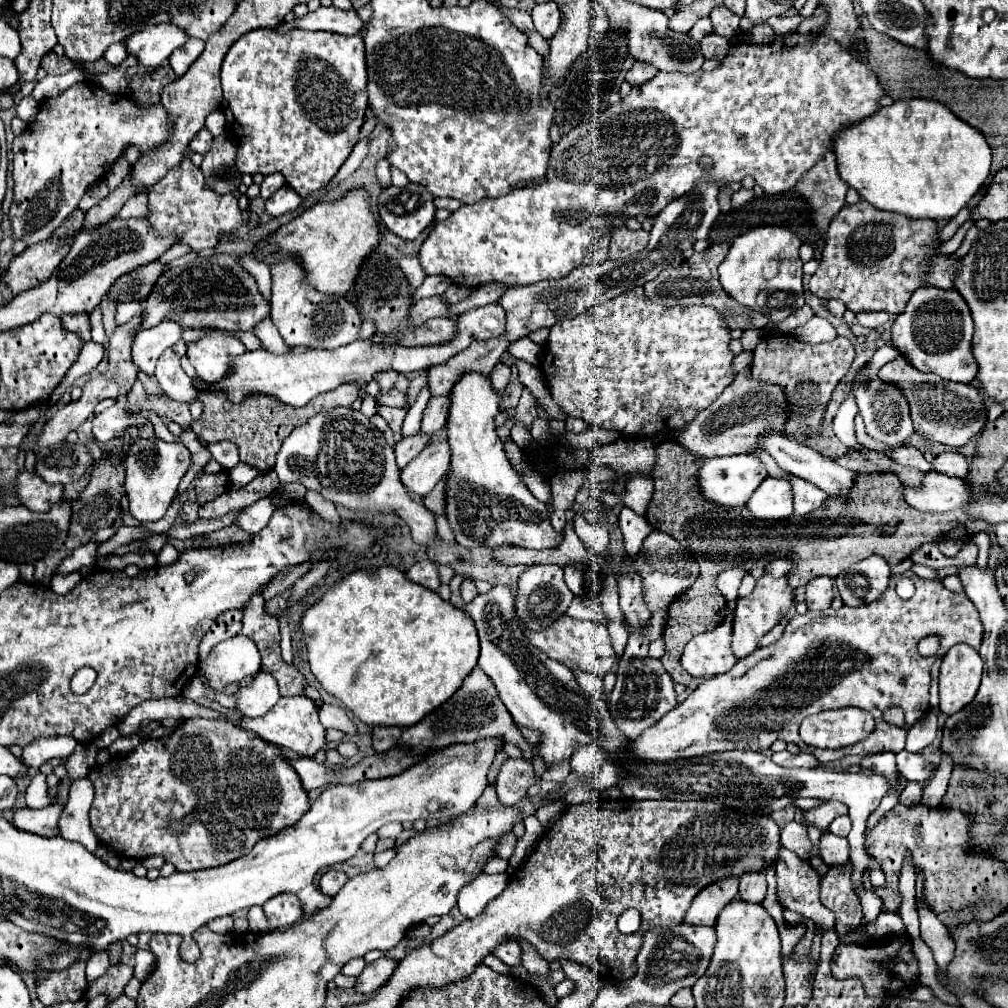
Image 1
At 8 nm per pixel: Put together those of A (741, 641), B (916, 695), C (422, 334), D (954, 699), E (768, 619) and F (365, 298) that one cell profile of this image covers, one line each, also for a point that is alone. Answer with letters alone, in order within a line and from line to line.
A E
B
C F
D

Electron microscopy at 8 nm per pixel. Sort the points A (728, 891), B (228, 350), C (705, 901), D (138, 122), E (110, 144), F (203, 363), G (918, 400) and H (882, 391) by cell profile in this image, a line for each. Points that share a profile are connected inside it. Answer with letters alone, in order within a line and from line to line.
A C
B F
D E
G
H

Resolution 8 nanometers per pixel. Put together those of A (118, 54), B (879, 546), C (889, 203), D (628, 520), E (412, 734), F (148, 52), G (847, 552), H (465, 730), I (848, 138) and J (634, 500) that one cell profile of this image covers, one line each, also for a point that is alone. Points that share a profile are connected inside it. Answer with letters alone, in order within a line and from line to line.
A
B G
C I
D
E H
F
J

